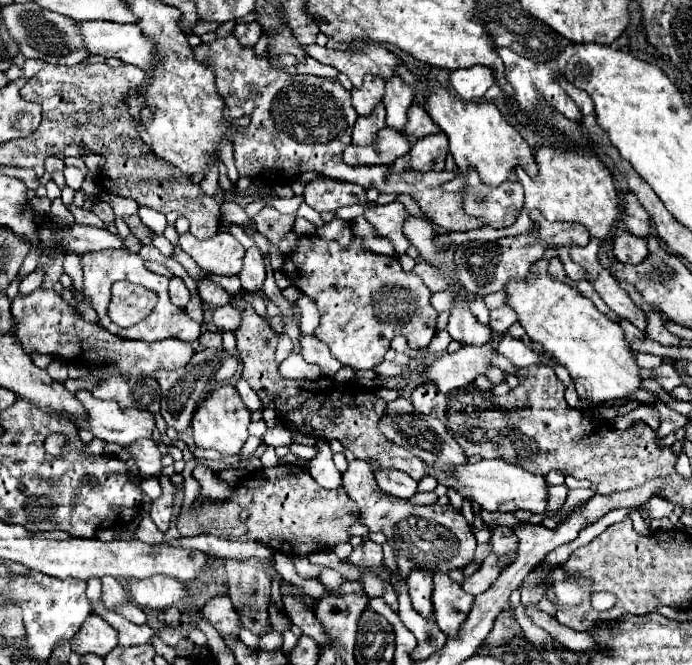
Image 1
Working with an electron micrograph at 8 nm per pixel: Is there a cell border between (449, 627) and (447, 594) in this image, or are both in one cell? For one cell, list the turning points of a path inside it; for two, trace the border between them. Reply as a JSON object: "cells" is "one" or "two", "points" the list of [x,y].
{"cells":"one","points":[[443,610]]}

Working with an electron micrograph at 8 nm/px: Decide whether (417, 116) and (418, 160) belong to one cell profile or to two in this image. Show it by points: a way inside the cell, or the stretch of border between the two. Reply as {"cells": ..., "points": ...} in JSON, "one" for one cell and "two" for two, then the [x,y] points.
{"cells":"two","points":[[414,140],[417,140],[422,136],[429,136],[430,134],[435,134],[441,131]]}

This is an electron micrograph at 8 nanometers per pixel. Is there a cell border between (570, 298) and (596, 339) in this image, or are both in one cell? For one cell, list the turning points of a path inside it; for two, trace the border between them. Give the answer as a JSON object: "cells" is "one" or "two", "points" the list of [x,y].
{"cells":"one","points":[[580,321]]}

